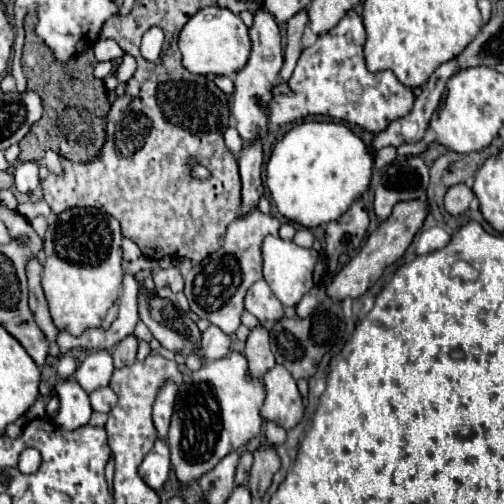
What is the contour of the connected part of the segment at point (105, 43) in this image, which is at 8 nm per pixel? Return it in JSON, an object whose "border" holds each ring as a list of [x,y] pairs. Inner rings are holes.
{"border":[[[102,39],[94,45],[94,53],[96,53],[96,59],[98,61],[118,61],[124,57],[124,51],[118,47],[116,41],[112,39]]]}

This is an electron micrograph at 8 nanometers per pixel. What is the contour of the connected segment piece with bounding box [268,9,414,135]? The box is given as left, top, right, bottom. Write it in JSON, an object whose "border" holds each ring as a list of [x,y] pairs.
{"border":[[[352,9],[344,15],[344,19],[330,29],[326,35],[318,37],[318,41],[304,49],[292,77],[286,81],[290,87],[290,95],[278,95],[268,105],[270,123],[288,125],[298,119],[310,115],[324,115],[338,121],[346,121],[350,125],[358,125],[364,131],[376,135],[382,133],[392,121],[410,113],[414,95],[406,89],[394,73],[370,73],[364,63],[364,25],[360,15]]]}

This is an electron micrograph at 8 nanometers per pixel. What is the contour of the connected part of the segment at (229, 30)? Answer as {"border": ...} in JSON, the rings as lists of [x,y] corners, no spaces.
{"border":[[[216,5],[200,9],[180,31],[178,37],[178,47],[182,51],[182,65],[196,75],[208,75],[208,77],[218,77],[218,75],[232,75],[238,73],[250,53],[250,37],[248,37],[248,27],[242,23],[238,15],[234,15],[228,9],[220,9]]]}

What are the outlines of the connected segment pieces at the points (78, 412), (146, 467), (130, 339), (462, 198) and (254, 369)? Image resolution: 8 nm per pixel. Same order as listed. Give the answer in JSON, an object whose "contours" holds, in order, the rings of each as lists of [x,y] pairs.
{"contours":[[[[74,379],[60,381],[56,385],[56,391],[60,399],[60,411],[56,415],[56,423],[60,425],[60,429],[72,431],[86,425],[92,415],[88,393]]],[[[158,439],[154,443],[152,451],[144,457],[138,473],[146,481],[146,485],[156,491],[164,485],[164,481],[168,479],[168,473],[170,473],[170,451],[168,451],[168,445],[164,439]]],[[[128,335],[124,341],[120,341],[114,349],[112,349],[112,357],[114,357],[114,367],[120,369],[124,365],[132,365],[136,361],[136,349],[138,349],[138,339],[134,335]]],[[[454,185],[448,189],[448,193],[444,197],[444,207],[450,215],[458,217],[468,211],[468,205],[472,199],[474,199],[474,193],[468,185]]],[[[256,327],[250,331],[244,355],[248,359],[248,375],[252,379],[262,379],[264,373],[268,373],[272,365],[276,365],[268,341],[270,341],[270,335],[264,327]]]]}

